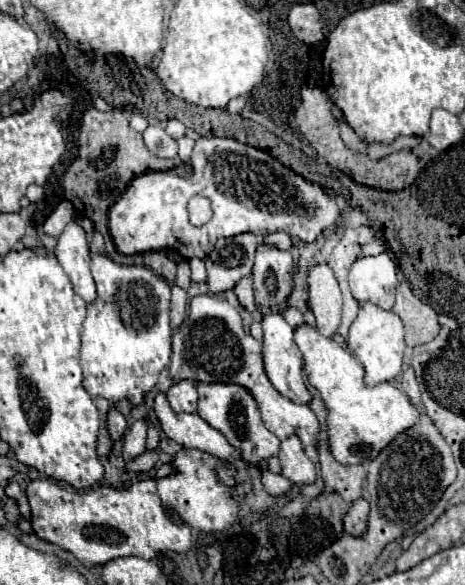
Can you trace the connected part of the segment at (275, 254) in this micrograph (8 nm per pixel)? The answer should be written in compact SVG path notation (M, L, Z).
M259 245L253 265L255 301L263 309L283 305L293 291L293 257L275 247Z

